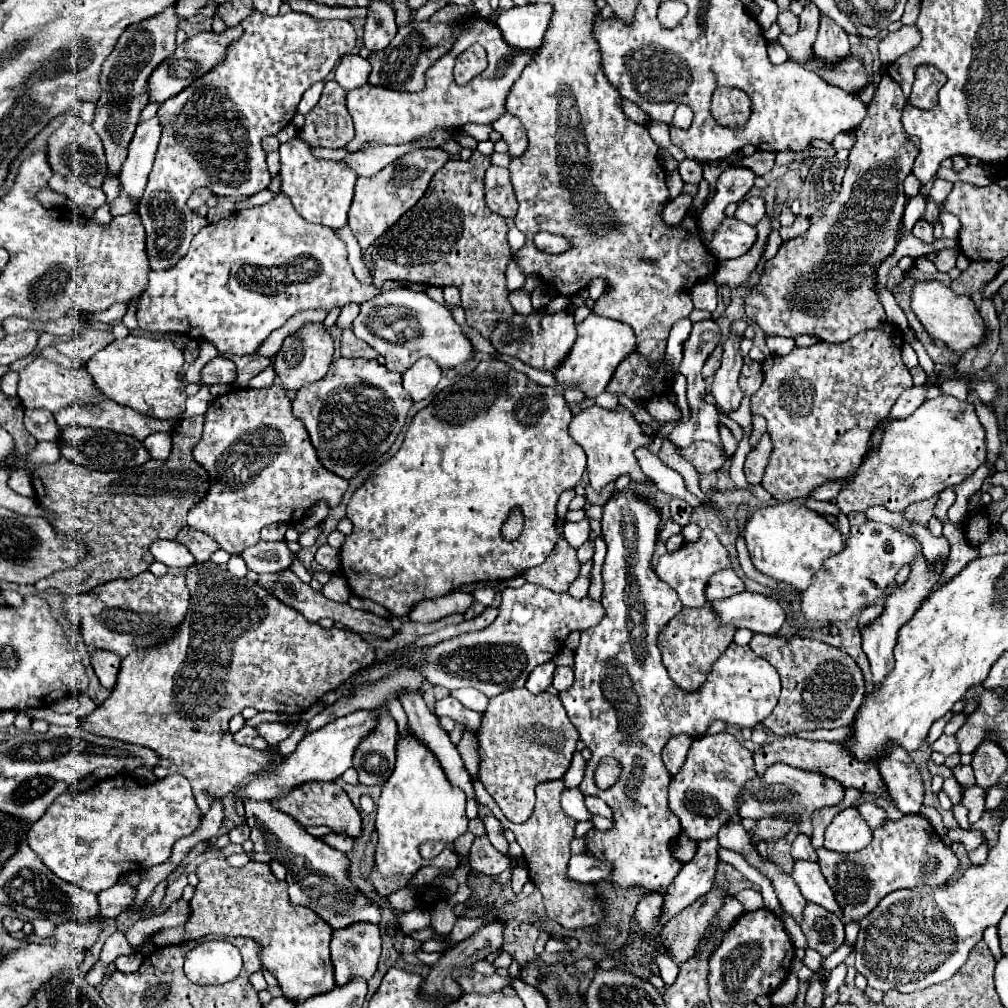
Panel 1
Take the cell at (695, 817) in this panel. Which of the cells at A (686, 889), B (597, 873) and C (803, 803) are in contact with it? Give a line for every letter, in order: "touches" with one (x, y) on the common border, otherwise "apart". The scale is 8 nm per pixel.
A: touches (706, 838)
B: apart
C: touches (742, 791)

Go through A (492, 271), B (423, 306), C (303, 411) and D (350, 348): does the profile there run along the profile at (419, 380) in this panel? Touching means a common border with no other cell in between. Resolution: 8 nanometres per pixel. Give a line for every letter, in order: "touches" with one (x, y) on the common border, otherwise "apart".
A: apart
B: touches (426, 357)
C: touches (405, 389)
D: apart

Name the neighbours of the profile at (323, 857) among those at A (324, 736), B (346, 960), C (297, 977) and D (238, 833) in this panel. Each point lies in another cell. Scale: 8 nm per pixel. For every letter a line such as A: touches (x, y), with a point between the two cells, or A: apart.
A: touches (257, 799)
B: touches (356, 922)
C: touches (306, 906)
D: touches (249, 829)

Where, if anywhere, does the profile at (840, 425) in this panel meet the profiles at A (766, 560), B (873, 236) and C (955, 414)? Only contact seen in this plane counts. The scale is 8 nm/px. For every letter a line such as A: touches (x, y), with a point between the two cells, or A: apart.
A: touches (791, 500)
B: touches (865, 330)
C: touches (861, 463)

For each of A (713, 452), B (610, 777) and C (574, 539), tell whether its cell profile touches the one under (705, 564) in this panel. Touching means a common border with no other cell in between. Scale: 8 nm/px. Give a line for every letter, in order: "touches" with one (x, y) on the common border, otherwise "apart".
A: apart
B: apart
C: apart

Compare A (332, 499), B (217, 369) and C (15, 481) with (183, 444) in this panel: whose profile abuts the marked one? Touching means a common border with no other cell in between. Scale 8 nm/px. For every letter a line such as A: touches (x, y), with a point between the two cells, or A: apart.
A: touches (202, 467)
B: apart
C: touches (31, 482)

